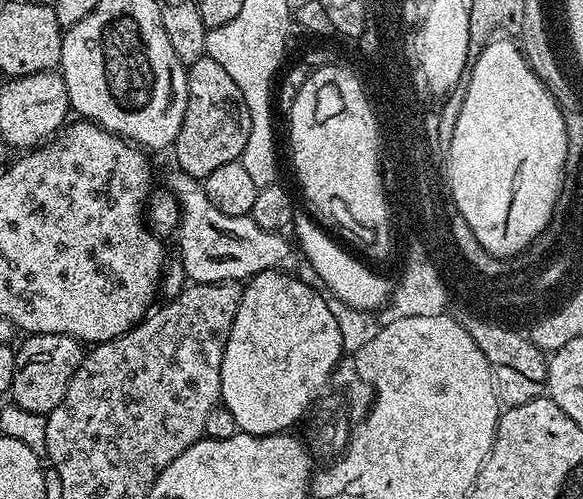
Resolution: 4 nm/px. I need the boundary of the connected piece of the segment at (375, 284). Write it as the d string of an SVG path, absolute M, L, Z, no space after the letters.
M300 209L293 212L292 232L294 231L296 243L302 257L306 257L313 271L318 275L319 279L330 289L331 296L338 298L348 306L354 307L356 310L364 312L375 312L381 310L389 301L393 290L393 280L388 279L384 275L376 273L370 269L367 262L353 255L345 246L342 246L324 227L318 224L307 212L300 212Z

